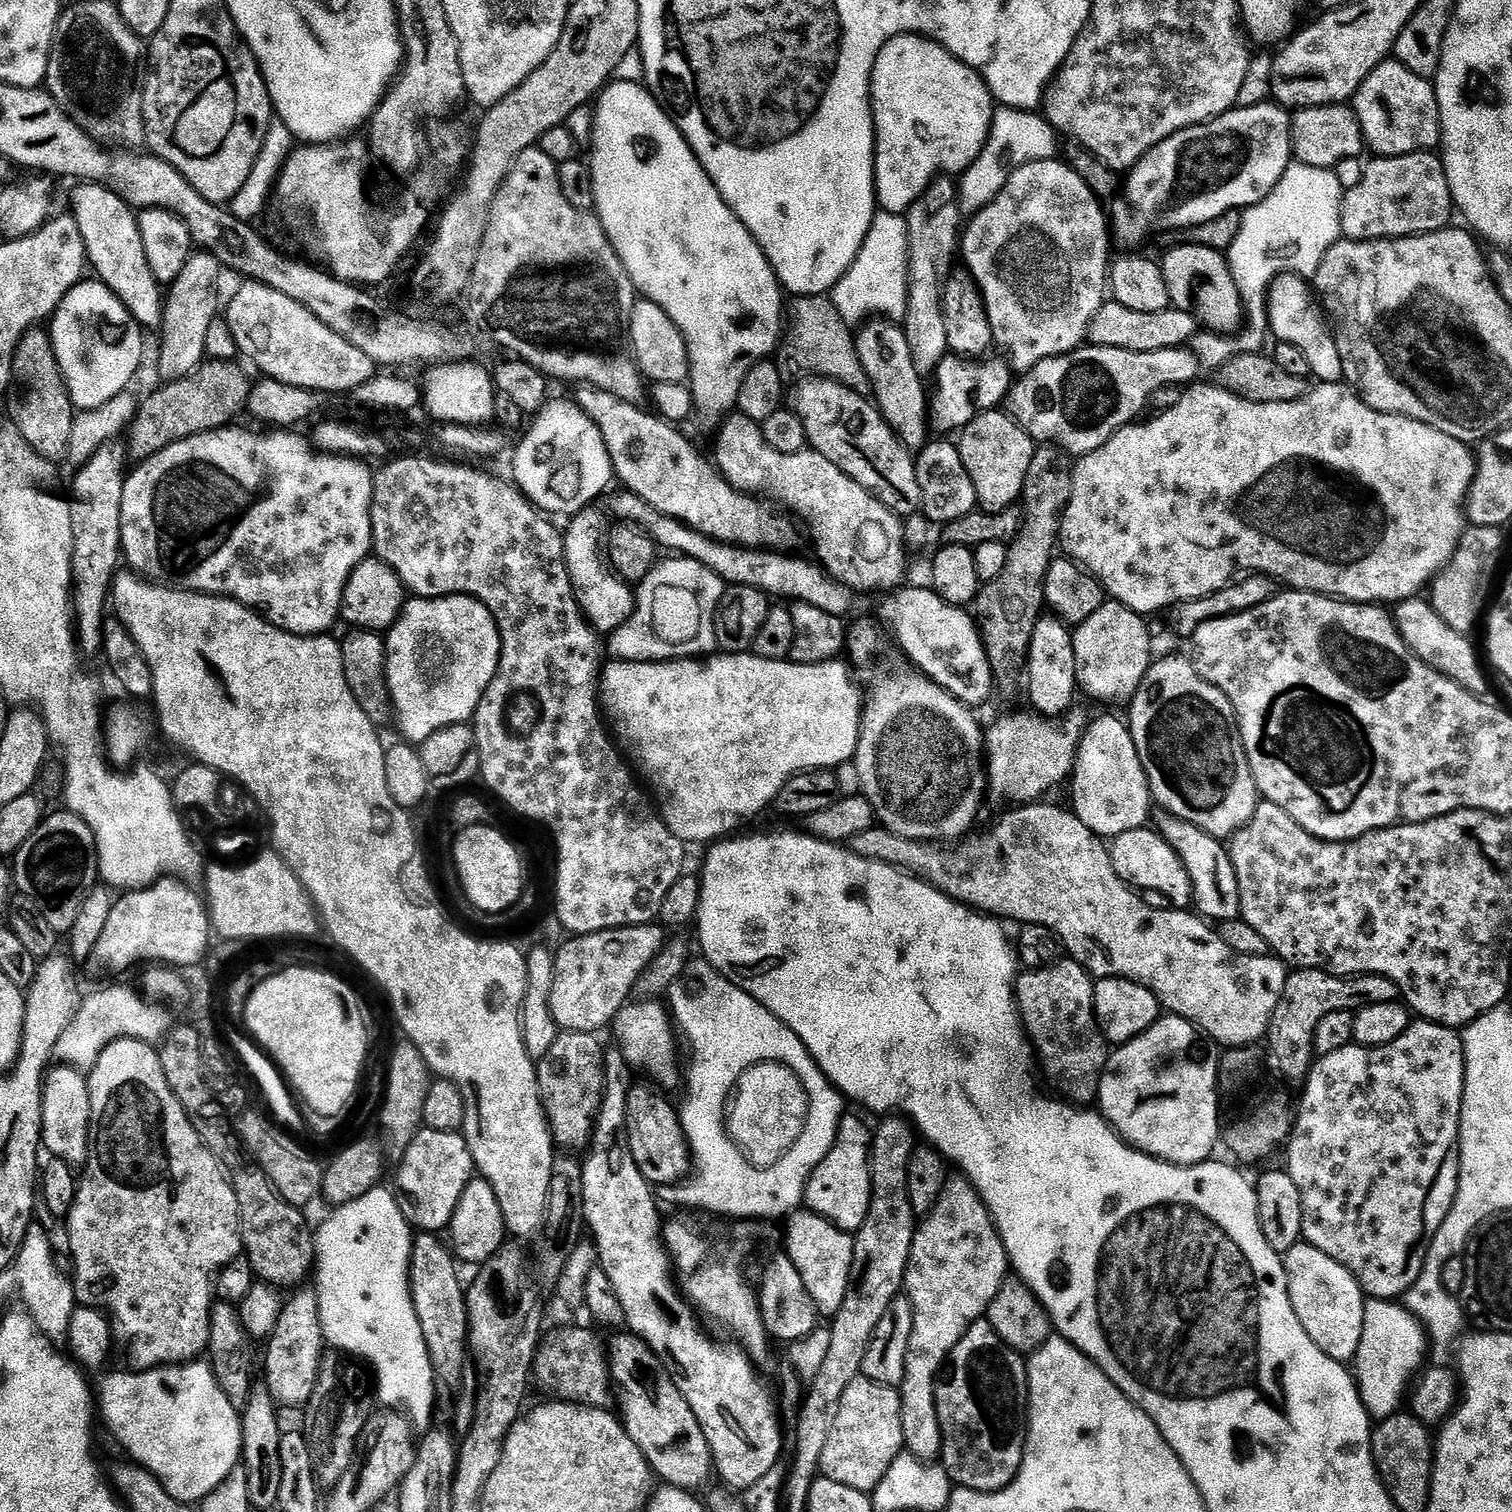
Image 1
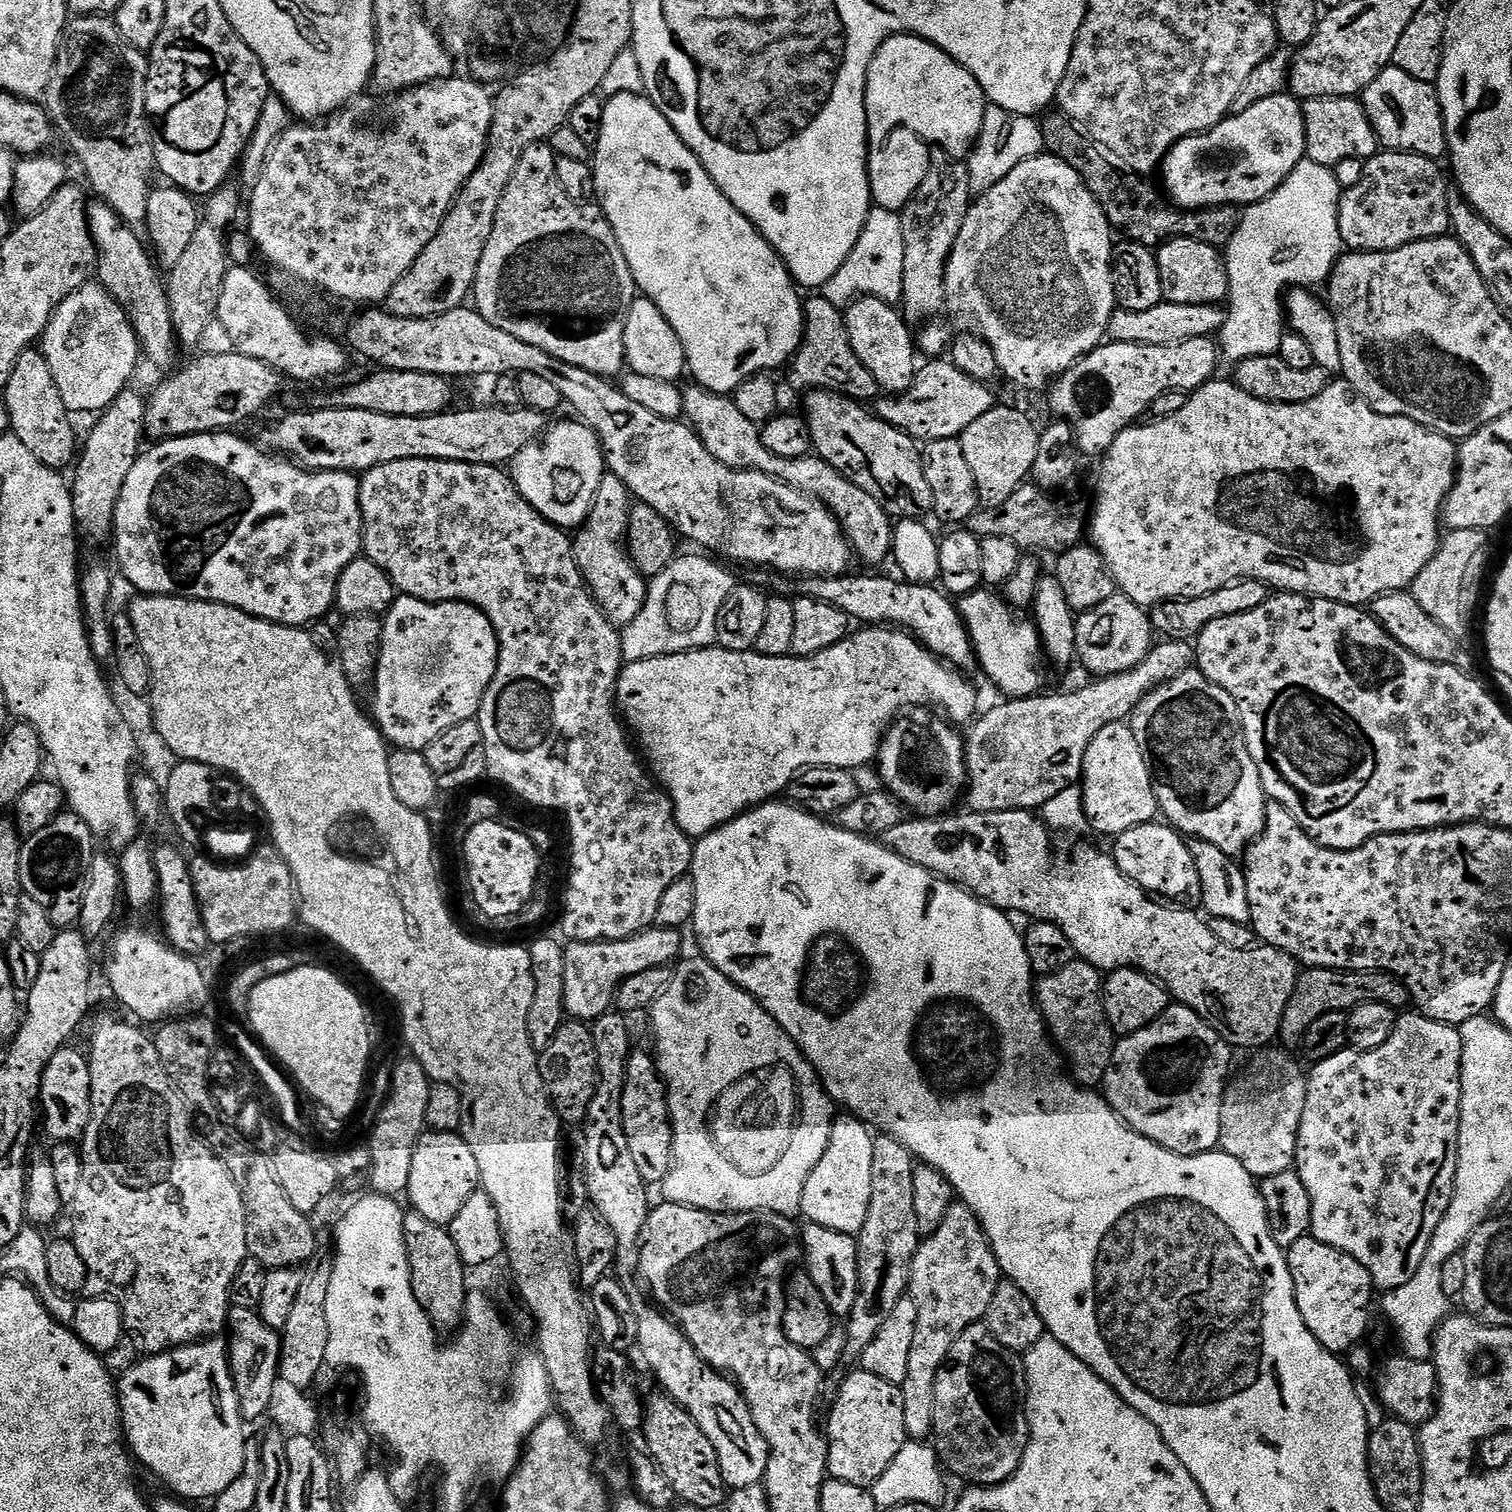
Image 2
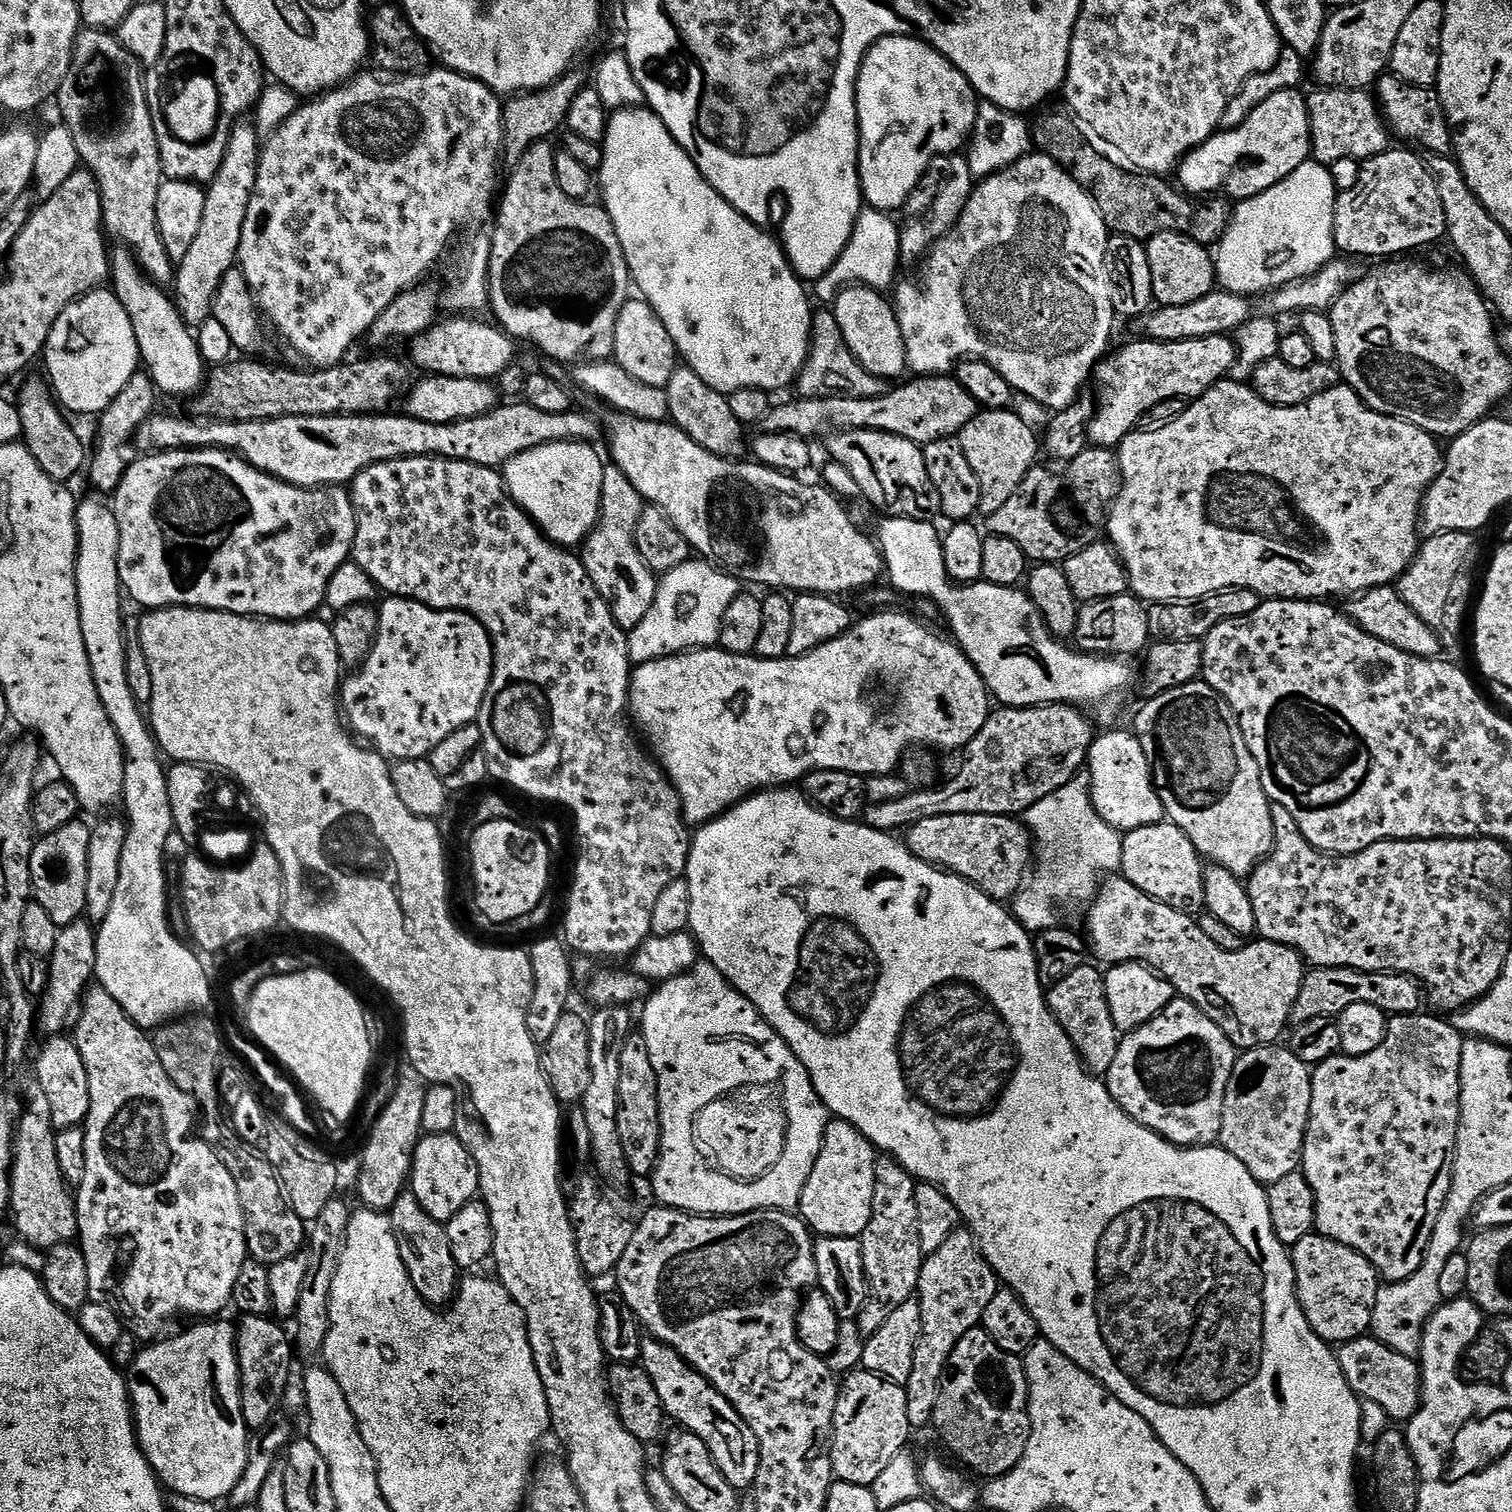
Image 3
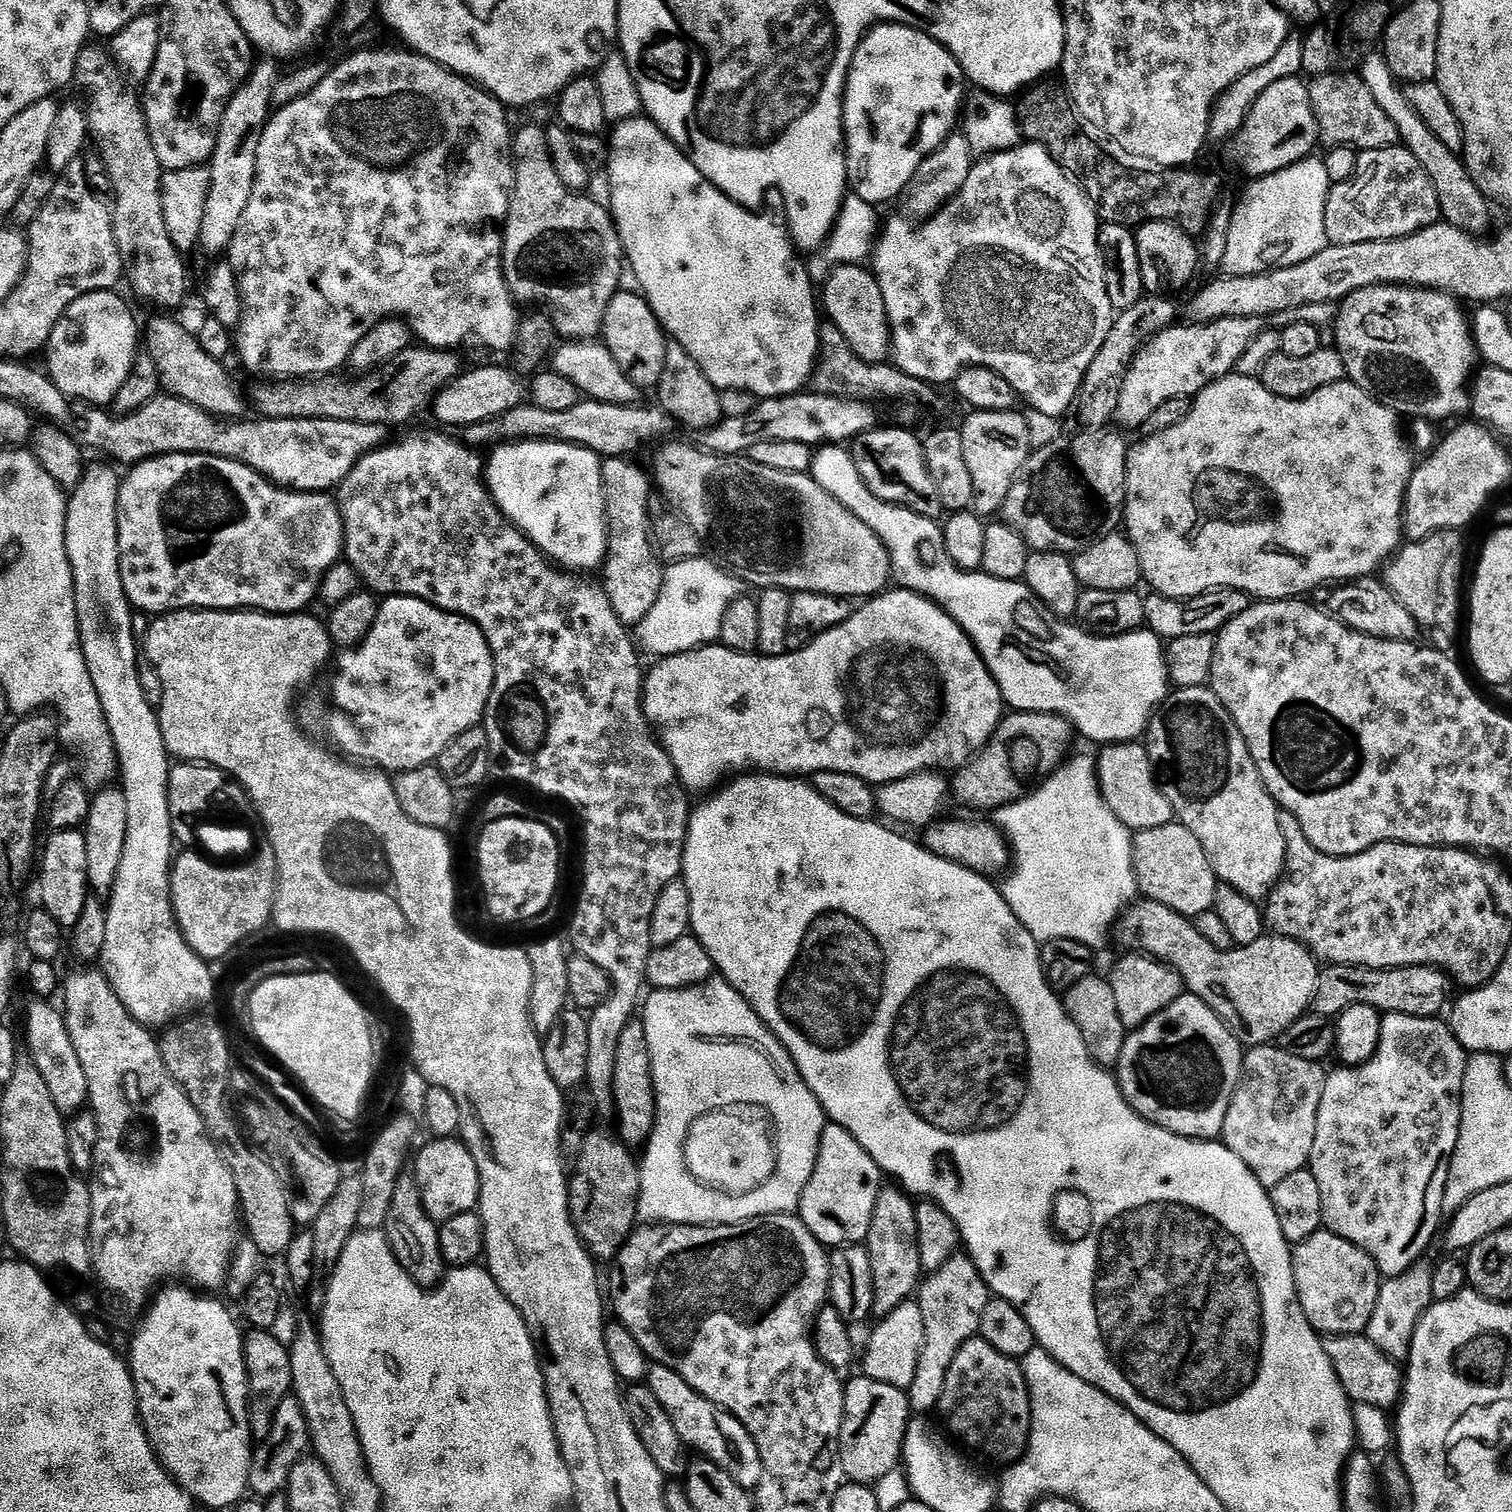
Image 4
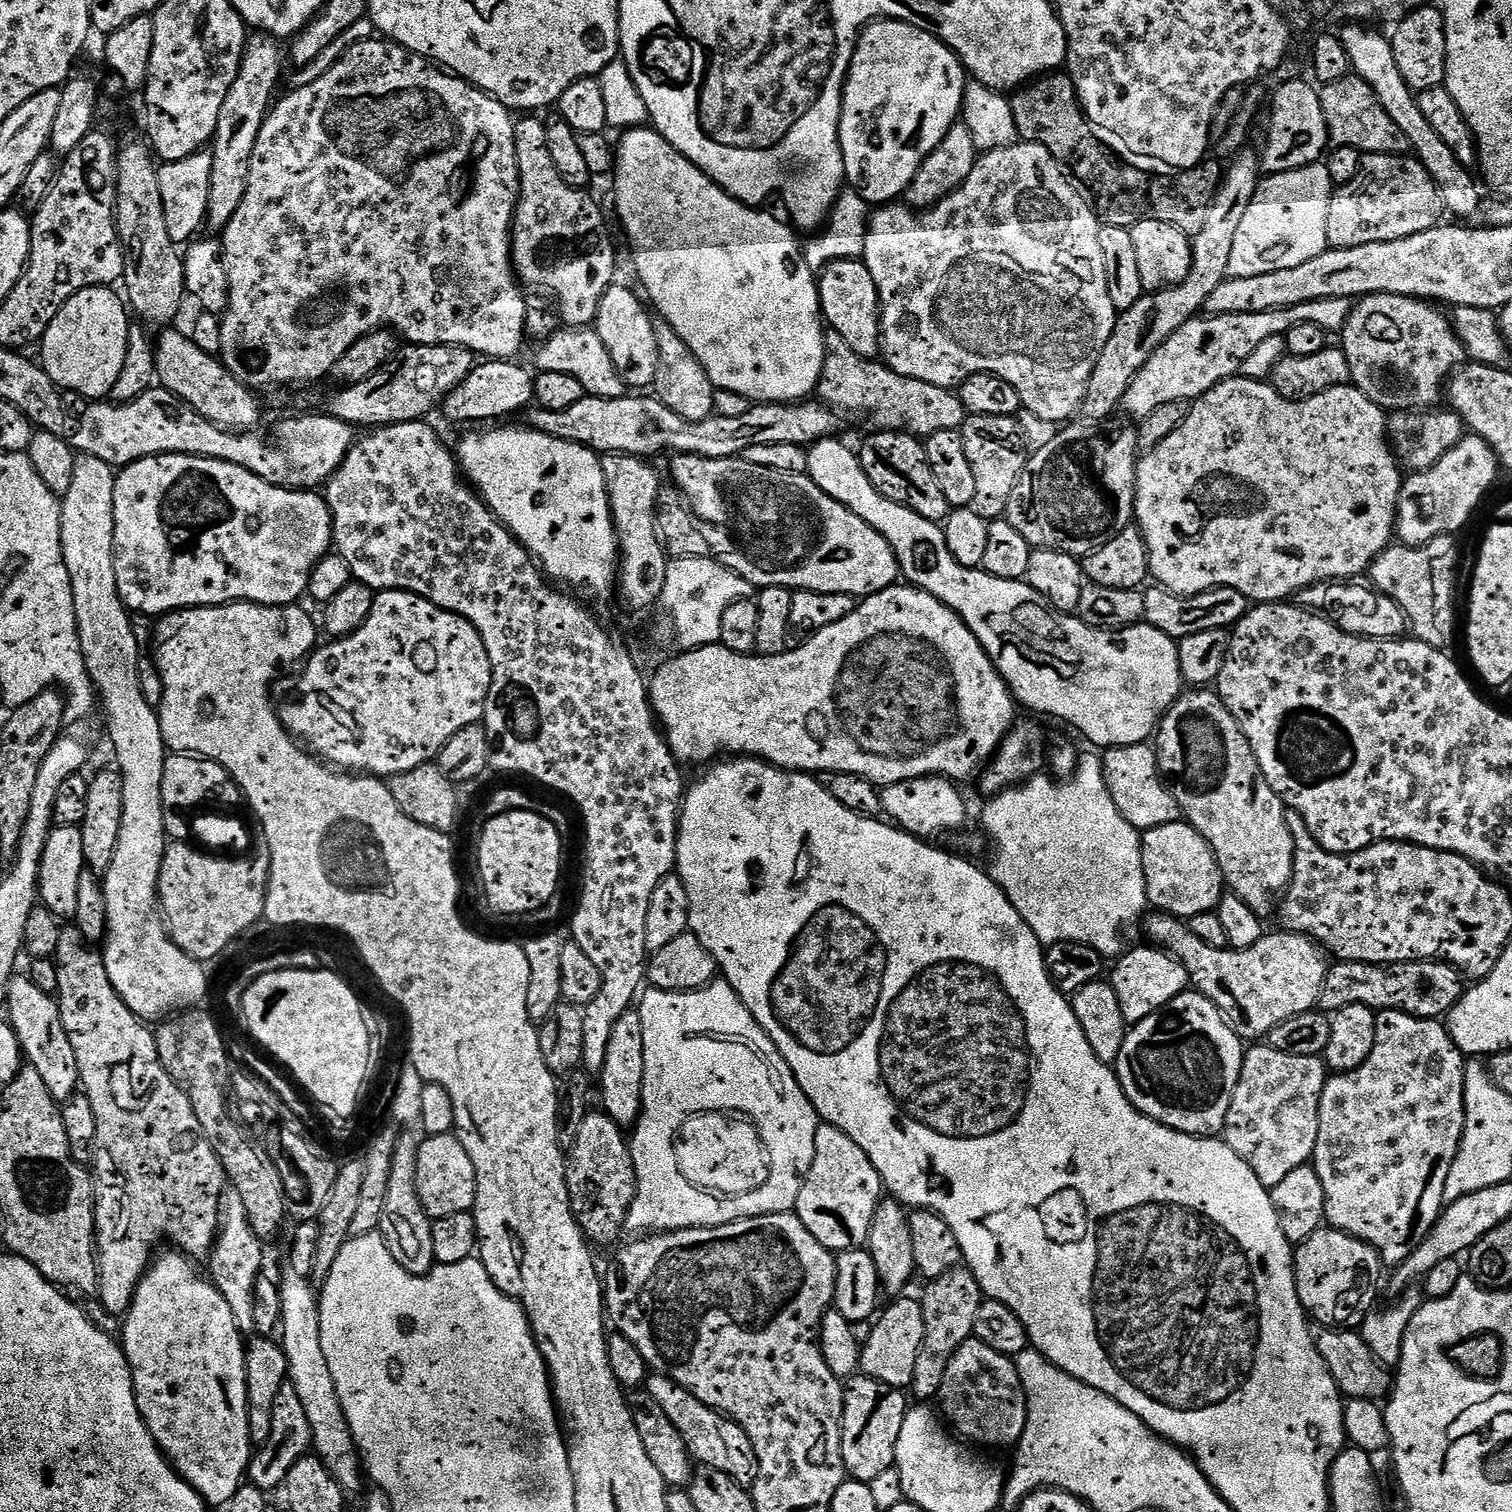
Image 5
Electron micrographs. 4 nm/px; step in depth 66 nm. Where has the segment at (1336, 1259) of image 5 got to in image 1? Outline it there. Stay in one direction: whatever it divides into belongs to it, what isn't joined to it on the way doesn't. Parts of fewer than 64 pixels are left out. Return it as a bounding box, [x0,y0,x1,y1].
[1282,1242,1366,1365]

